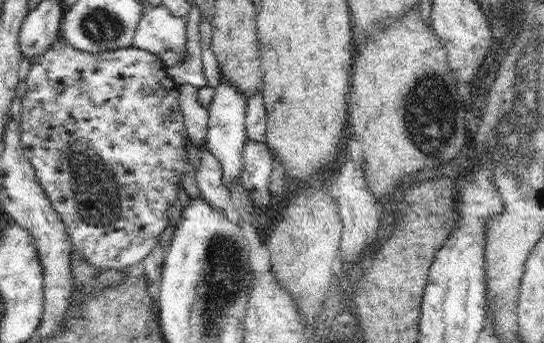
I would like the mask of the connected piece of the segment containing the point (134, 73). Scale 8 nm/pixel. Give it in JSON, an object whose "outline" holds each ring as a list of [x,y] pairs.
{"outline":[[[60,38],[46,53],[36,55],[31,60],[31,68],[26,74],[28,89],[21,99],[22,120],[19,124],[24,154],[32,163],[36,177],[46,191],[51,205],[63,220],[73,248],[80,252],[84,259],[88,259],[96,269],[125,270],[127,266],[142,262],[159,242],[160,235],[168,227],[168,207],[174,203],[176,193],[183,186],[182,177],[184,177],[184,169],[186,169],[186,161],[188,161],[186,148],[188,140],[186,138],[189,137],[180,102],[178,102],[179,86],[172,81],[172,78],[166,73],[166,69],[165,63],[157,54],[140,50],[140,48],[130,46],[100,53],[90,53],[78,49]]]}

